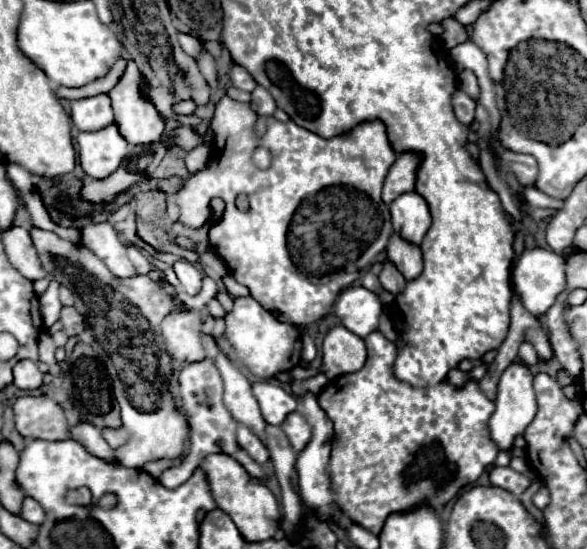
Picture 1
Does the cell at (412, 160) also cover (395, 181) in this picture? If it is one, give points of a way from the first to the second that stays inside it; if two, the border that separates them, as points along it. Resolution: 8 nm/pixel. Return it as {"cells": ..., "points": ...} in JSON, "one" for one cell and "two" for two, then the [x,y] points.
{"cells":"one","points":[[402,172]]}

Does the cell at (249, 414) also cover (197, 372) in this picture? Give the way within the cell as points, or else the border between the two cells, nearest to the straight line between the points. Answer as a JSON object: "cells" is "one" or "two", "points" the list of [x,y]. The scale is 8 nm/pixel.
{"cells":"two","points":[[206,356],[212,357],[216,361],[224,383],[223,403],[238,423]]}

